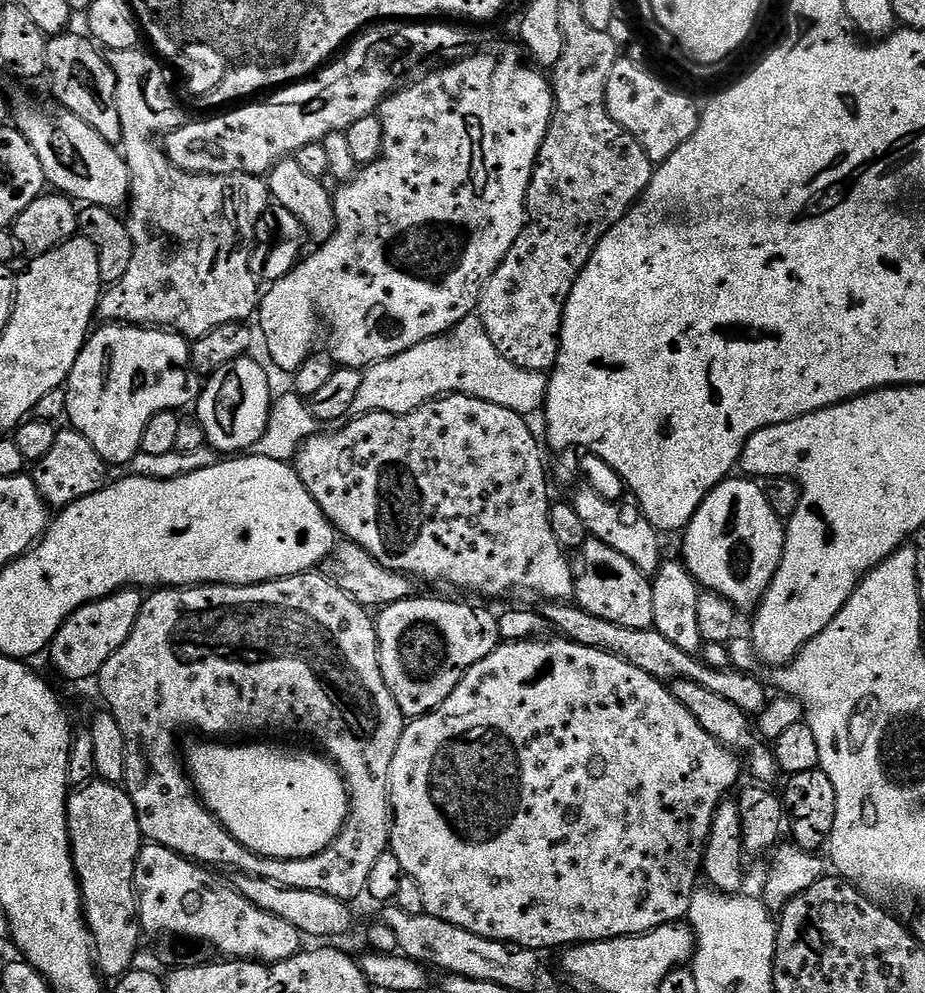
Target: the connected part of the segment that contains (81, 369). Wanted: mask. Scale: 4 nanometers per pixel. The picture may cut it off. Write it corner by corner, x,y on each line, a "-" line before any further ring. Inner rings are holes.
105,323
97,327
84,342
84,349
78,354
72,372
68,376
66,391
68,410
66,420
71,427
90,438
90,446
109,465
131,465
132,459
141,452
142,433
146,422
154,414
169,410
181,410
192,400
192,383
198,380
192,366
192,350
189,341
179,332
161,330
156,326
133,326
131,324

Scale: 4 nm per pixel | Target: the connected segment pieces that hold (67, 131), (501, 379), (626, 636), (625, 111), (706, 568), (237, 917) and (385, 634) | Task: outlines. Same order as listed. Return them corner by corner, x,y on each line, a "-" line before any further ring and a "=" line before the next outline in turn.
20,104
14,108
14,127
30,146
34,146
34,154
38,154
38,162
42,162
45,181
51,187
53,184
57,193
84,206
93,204
116,210
119,204
127,205
132,179
123,155
73,112
61,111
59,115
60,132
56,129
55,118
42,105
=
473,314
460,321
451,332
443,336
435,336
429,340
423,340
418,346
410,346
410,350
406,350
402,354
390,357
389,360
379,360
377,364
371,364
369,368
363,369
364,377
362,378
362,390
358,390
358,398
354,398
354,406
350,406
348,416
355,418
357,416
365,416
368,412
393,412
394,414
406,414
412,412
418,406
422,406
428,400
436,400
439,396
449,394
459,394
462,396
477,396
479,400
486,402
494,402
506,406
510,410
514,410
522,417
531,417
531,412
539,413
544,406
544,399
548,393
548,376
543,372
531,372
530,370
522,370
518,366
514,366
506,358
502,358
502,354
494,346
494,342
490,342
490,338
484,329
484,323
480,320
479,315
=
544,602
541,603
542,606
539,605
538,611
541,616
544,617
545,620
548,621
549,625
553,629
560,628
559,635
563,637
565,640
569,640
570,642
574,642
578,646
590,646
591,648
597,648
598,650
602,650
603,652
608,652
612,656
617,656
618,658
622,658
626,662
630,662
630,666
638,666
638,670
646,670
646,674
650,674
656,680
662,680
665,682
671,682
674,680
689,680
690,682
698,682
698,686
706,686
706,690
714,690
714,694
722,694
722,698
730,698
730,702
734,702
734,706
738,706
738,710
742,710
743,712
749,714
759,714
764,708
764,705
768,703
770,699
769,689
766,687
764,689
764,684
762,681
756,677
756,674
752,672
738,672
735,670
722,670
722,669
714,669
709,665
704,664
703,660
697,658
693,653
687,652
686,650
678,650
678,646
674,646
674,642
668,641
666,638
662,638
662,634
657,632
655,628
631,628
630,626
618,626
614,622
606,622
606,618
598,618
594,614
590,614
586,611
586,609
581,608
579,604
575,602
=
629,58
620,59
614,70
610,70
610,82
606,82
604,97
610,118
638,141
656,166
670,158
670,154
691,138
700,125
700,115
693,112
688,100
672,96
667,89
660,88
651,77
644,76
641,66
=
729,478
721,482
698,506
694,518
683,529
684,556
682,563
701,589
717,592
738,610
755,609
770,586
774,574
780,569
786,535
785,521
770,506
763,487
752,478
=
145,843
136,863
136,899
138,919
145,933
169,932
213,944
228,958
276,964
301,951
302,934
290,922
258,910
231,883
223,884
212,872
192,864
189,857
165,848
163,843
=
420,599
394,602
379,609
375,617
382,678
390,694
394,694
394,702
398,702
406,718
425,716
427,712
442,706
442,702
450,698
454,686
458,686
465,672
470,671
478,662
482,662
482,658
489,656
502,643
500,621
495,611
487,612
486,609
475,608
472,604
459,604
456,600

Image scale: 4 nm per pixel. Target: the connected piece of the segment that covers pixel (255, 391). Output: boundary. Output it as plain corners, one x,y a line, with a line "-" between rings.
252,356
240,357
234,362
216,371
205,381
205,388
198,400
198,418
207,440
207,445
225,455
240,454
255,447
255,444
265,433
269,422
274,394
270,392
270,384
265,370
253,359

